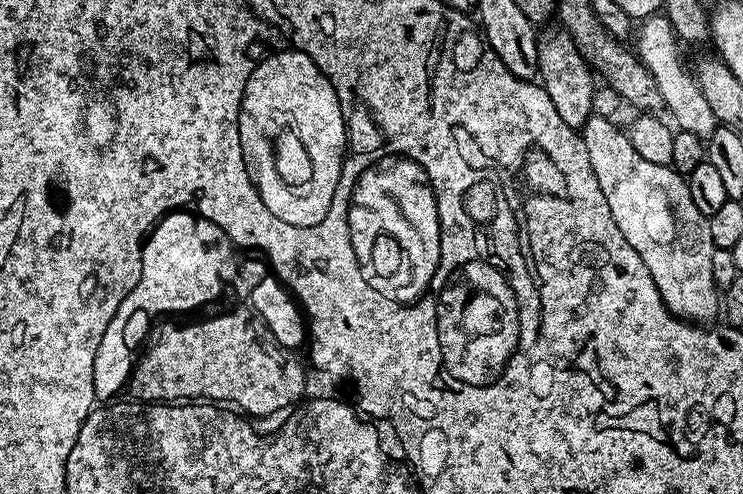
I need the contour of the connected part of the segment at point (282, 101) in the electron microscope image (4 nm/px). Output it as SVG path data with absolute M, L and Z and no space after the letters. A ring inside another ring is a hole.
M314 63L296 66L298 68L284 67L288 66L271 66L259 72L251 72L245 77L245 83L241 87L239 145L242 155L250 158L253 181L261 185L299 184L296 188L295 223L302 226L314 226L318 220L324 220L330 214L328 208L331 206L333 188L328 185L328 180L340 177L338 162L340 162L340 150L342 150L341 141L350 140L356 132L351 126L346 102L343 101L343 96L340 96L340 89L326 71L320 70ZM306 170L317 172L317 177L311 176L305 182ZM310 184L316 185L315 190L310 190Z

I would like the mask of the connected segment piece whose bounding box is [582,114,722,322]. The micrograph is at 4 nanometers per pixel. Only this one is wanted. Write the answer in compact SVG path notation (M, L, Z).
M591 115L583 126L582 135L588 155L588 170L594 174L596 186L602 190L604 204L610 206L610 214L612 220L618 222L620 236L626 238L626 242L638 250L638 258L646 262L646 270L650 270L650 278L654 278L654 286L658 286L662 302L682 320L715 321L712 319L716 311L722 308L722 296L714 282L712 266L712 255L716 248L710 238L708 217L698 210L698 206L694 206L687 179L667 164L646 162L646 158L634 150L627 131L604 116Z

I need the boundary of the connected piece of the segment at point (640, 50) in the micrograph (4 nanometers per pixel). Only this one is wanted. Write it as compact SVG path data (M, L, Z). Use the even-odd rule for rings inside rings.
M649 16L639 25L635 40L634 51L661 88L664 107L668 112L672 111L671 119L675 127L679 131L698 134L705 138L712 136L718 126L716 115L714 110L710 110L710 102L706 102L706 94L702 94L695 75L689 69L688 72L684 69L684 60L680 57L682 44L677 40L676 31L670 26L667 16Z

